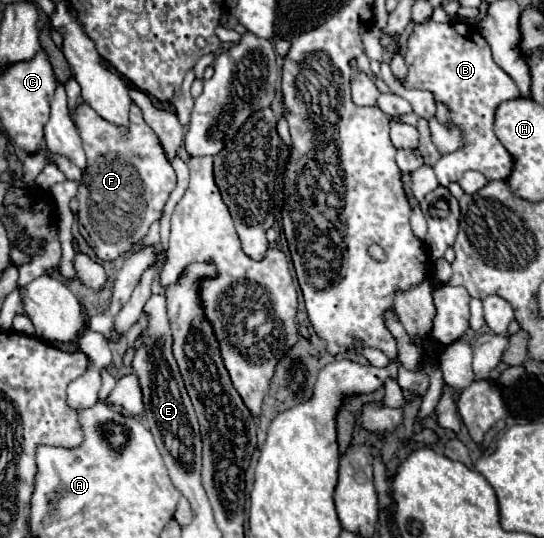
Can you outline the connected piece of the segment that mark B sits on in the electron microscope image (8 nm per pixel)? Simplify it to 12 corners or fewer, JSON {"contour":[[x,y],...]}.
{"contour":[[468,22],[416,24],[404,86],[432,92],[462,130],[434,166],[442,186],[514,166],[492,126],[518,98]]}

